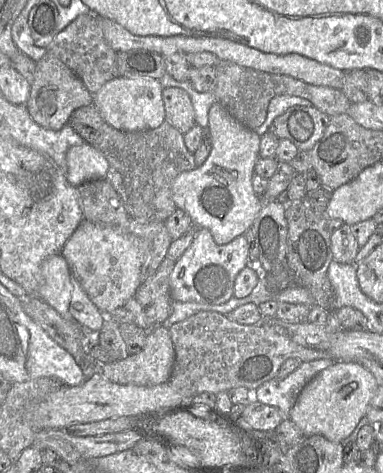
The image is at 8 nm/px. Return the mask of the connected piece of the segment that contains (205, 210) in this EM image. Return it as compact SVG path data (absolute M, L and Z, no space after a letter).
M215 102L209 109L208 128L211 134L211 151L208 158L201 166L182 172L174 179L172 199L176 208L190 216L196 229L208 229L218 245L225 245L250 229L264 205L252 186L254 167L259 158L260 135L233 118L219 102Z

